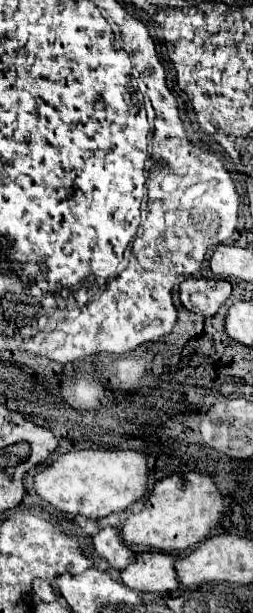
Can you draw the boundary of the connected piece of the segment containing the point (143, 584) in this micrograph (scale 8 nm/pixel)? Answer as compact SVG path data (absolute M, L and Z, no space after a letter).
M138 552L136 562L120 572L120 580L136 592L172 592L178 588L174 556Z

